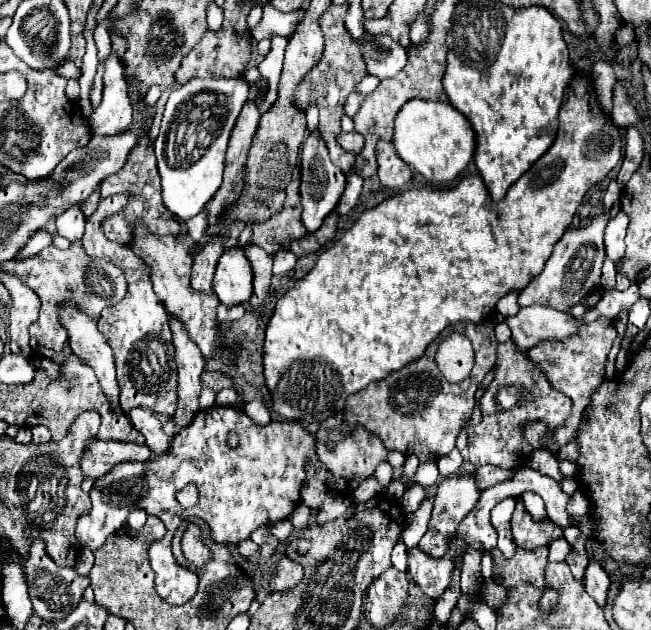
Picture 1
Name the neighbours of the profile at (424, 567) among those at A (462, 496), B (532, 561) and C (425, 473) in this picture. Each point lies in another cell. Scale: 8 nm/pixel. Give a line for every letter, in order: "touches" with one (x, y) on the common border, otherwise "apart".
A: touches (428, 553)
B: apart
C: apart

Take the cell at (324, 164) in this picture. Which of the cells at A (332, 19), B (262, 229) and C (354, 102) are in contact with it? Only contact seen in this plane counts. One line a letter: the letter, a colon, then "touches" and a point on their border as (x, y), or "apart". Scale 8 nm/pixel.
A: touches (328, 152)
B: touches (300, 201)
C: apart

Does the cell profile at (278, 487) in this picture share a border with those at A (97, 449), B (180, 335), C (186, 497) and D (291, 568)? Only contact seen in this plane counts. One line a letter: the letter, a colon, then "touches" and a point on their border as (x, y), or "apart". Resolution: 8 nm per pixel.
A: touches (106, 472)
B: touches (188, 424)
C: touches (197, 501)
D: apart

